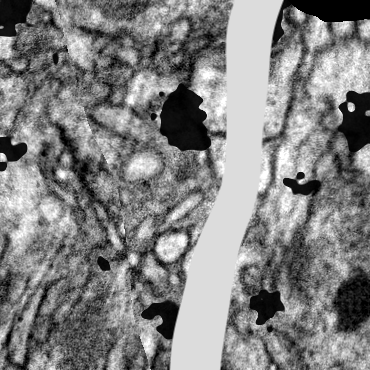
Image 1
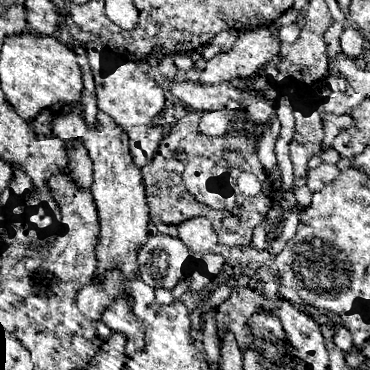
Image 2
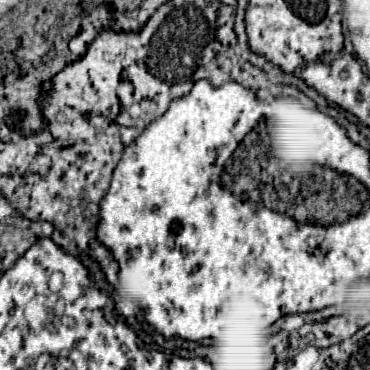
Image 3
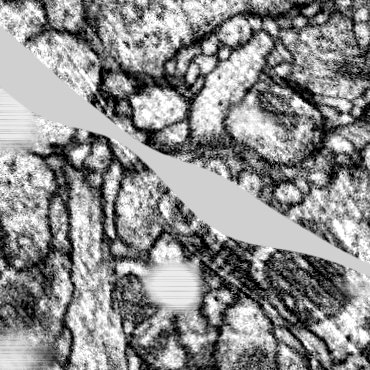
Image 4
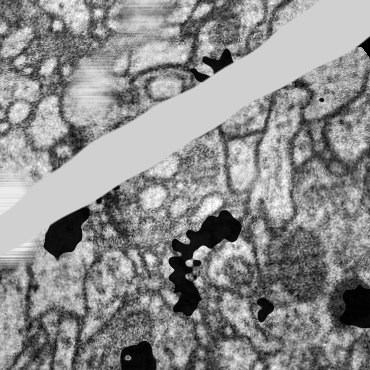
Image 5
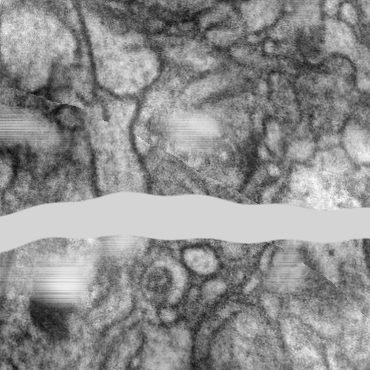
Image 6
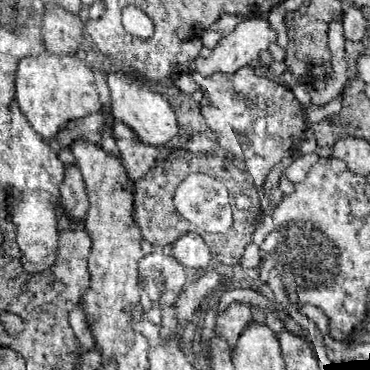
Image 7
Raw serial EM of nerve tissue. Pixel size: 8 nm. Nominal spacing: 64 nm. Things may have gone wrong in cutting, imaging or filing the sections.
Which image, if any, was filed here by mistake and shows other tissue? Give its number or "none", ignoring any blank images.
3

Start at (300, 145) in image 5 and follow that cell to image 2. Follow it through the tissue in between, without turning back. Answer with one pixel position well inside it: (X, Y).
(81, 167)

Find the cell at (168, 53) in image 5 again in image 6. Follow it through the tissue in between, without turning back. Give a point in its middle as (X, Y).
(194, 55)

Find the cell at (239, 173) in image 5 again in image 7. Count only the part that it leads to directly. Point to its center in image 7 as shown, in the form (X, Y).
(138, 158)

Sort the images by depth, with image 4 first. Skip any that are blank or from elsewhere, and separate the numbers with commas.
4, 7, 2, 6, 1, 5

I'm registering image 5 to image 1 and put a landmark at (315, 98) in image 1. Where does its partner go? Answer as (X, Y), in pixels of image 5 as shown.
(297, 92)

